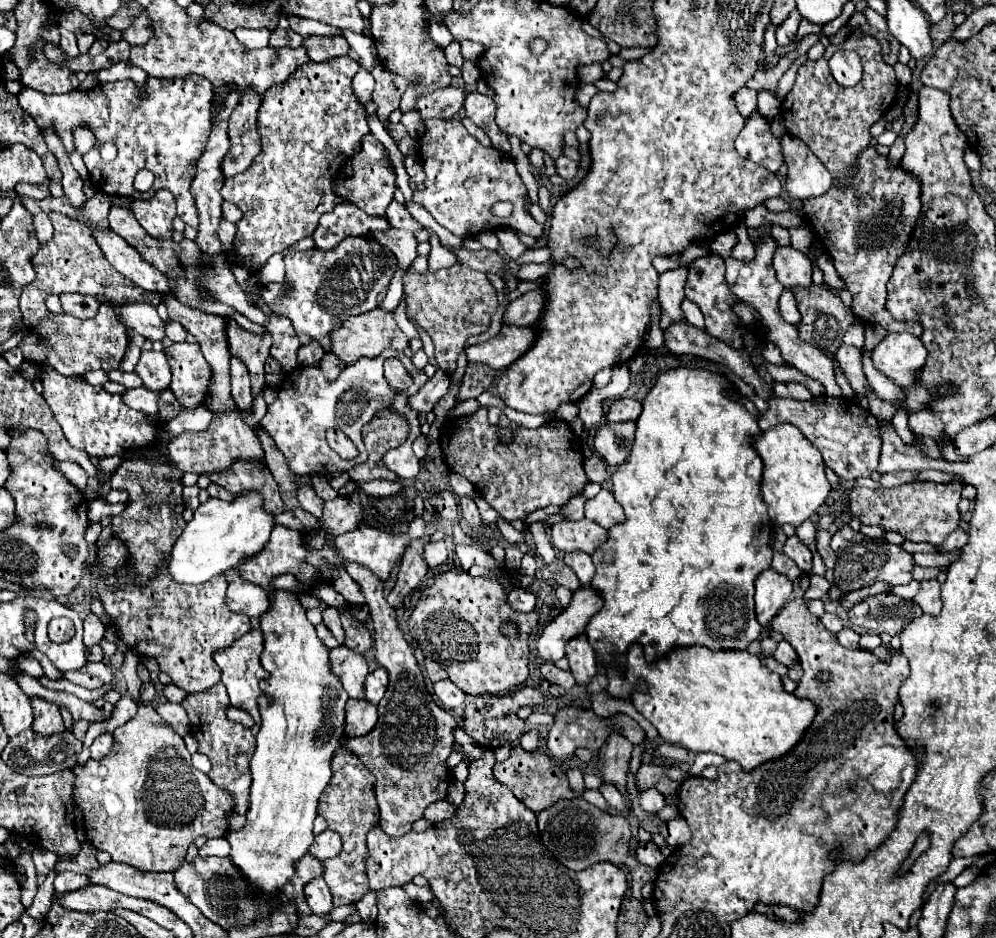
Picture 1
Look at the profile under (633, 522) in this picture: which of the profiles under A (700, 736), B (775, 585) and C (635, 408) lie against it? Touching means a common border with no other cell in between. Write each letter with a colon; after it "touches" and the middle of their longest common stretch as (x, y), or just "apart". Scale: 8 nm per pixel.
A: touches (680, 646)
B: touches (754, 599)
C: touches (641, 410)

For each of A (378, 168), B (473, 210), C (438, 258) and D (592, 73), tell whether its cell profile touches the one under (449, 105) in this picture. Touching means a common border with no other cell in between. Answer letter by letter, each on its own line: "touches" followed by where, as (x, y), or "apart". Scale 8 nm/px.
A: apart
B: touches (440, 118)
C: apart
D: apart

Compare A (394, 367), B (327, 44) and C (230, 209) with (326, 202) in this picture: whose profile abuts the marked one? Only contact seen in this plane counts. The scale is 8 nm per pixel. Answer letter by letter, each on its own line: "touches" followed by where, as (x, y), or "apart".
A: apart
B: touches (329, 59)
C: touches (237, 207)

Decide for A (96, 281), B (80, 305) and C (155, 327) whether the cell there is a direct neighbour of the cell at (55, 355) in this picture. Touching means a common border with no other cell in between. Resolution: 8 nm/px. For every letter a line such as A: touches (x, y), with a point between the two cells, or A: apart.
A: touches (108, 302)
B: touches (83, 318)
C: touches (119, 319)

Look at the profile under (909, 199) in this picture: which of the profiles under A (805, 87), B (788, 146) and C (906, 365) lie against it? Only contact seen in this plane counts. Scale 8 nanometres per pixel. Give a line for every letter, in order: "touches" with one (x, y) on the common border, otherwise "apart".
A: touches (852, 165)
B: touches (821, 194)
C: touches (905, 331)

